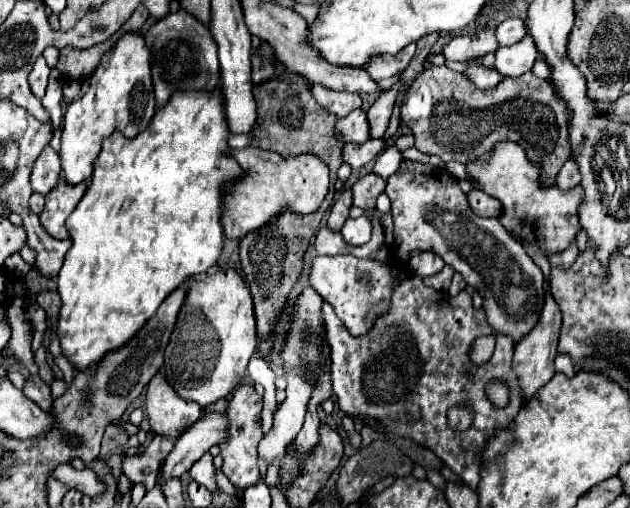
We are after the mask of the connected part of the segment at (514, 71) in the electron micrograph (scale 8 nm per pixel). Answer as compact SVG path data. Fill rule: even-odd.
M525 33L523 41L513 43L509 47L499 47L495 51L495 69L505 77L519 77L531 71L537 59L537 47L529 33Z

